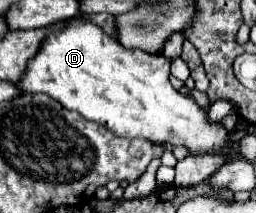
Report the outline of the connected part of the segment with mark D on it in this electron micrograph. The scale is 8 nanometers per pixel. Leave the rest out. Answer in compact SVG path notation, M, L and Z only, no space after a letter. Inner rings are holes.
M74 21L58 33L50 33L40 55L36 55L18 83L26 93L46 93L68 109L78 111L90 121L96 121L126 139L146 139L152 143L186 147L190 155L218 155L226 161L240 157L240 141L230 139L230 131L222 123L212 123L208 111L200 107L190 95L178 93L170 81L170 59L164 55L150 55L140 49L126 49L116 39L102 33L102 29L88 21Z

